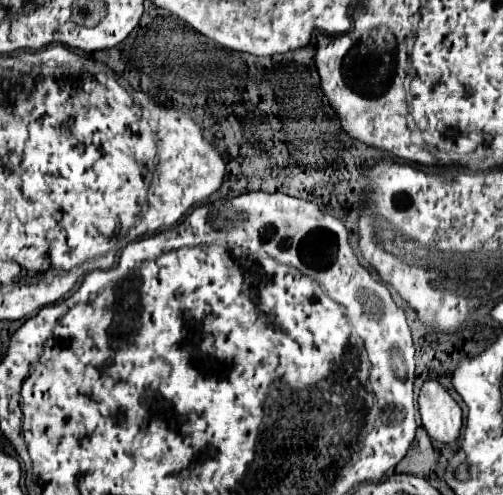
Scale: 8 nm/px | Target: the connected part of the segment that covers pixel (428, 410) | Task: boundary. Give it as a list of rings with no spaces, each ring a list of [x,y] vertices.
[[[425,382],[419,394],[419,414],[423,428],[435,442],[457,442],[463,424],[461,408],[439,382]]]

